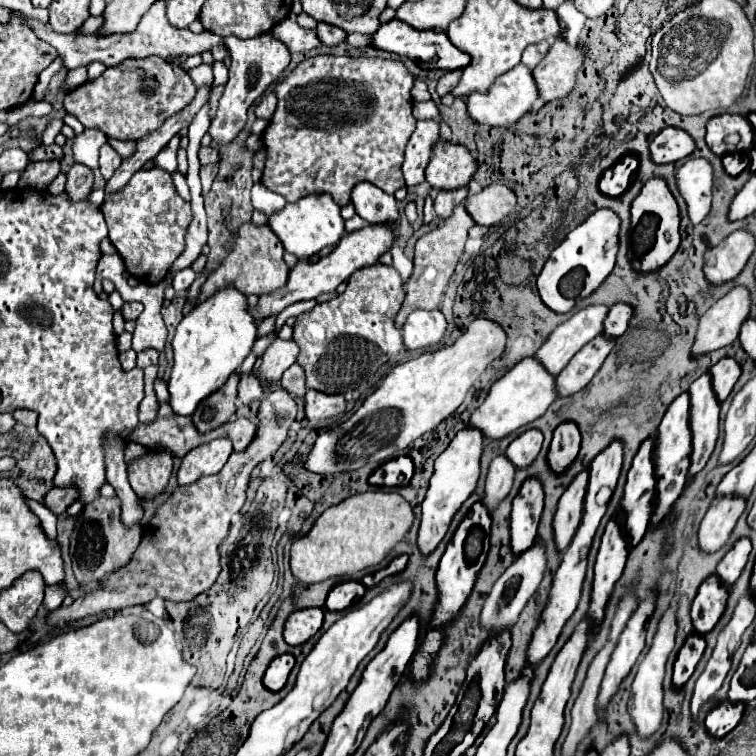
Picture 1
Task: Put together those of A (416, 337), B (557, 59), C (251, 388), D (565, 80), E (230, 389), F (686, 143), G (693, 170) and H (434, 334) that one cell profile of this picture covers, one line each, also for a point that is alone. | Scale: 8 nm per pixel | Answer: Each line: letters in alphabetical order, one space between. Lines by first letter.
A H
B D
C
E
F
G

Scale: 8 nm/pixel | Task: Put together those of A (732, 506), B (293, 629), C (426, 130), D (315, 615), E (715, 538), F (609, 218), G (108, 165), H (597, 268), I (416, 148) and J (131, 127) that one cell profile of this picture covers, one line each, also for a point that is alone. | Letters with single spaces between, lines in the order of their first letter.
A E
B D
C I
F H
G
J

